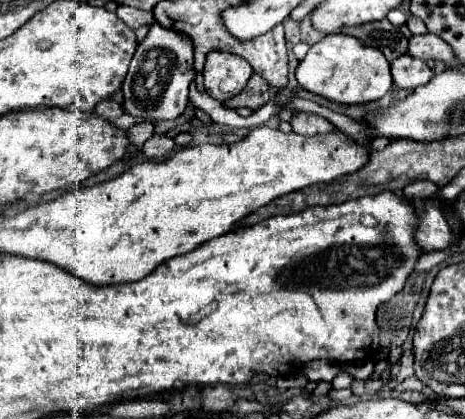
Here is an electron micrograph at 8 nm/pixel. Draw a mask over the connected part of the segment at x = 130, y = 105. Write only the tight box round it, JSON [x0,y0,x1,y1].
[125,23,195,121]

